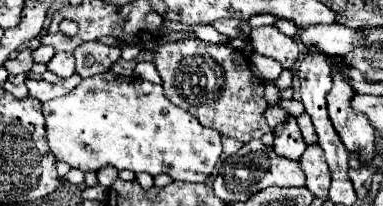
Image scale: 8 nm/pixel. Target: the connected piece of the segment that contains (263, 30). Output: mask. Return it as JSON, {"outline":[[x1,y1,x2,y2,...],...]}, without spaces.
{"outline":[[259,26,251,32,251,44,253,50,261,56,275,58,283,64,283,68,293,68,299,58,297,42,289,36,285,36,275,26]]}

